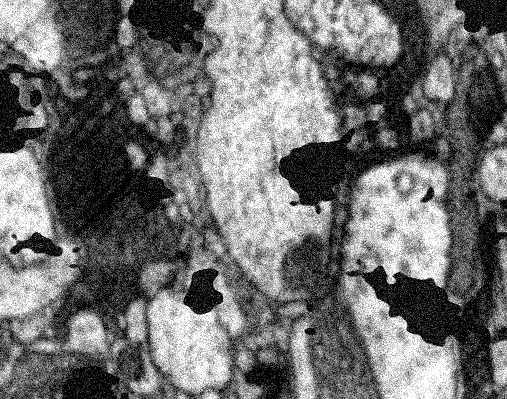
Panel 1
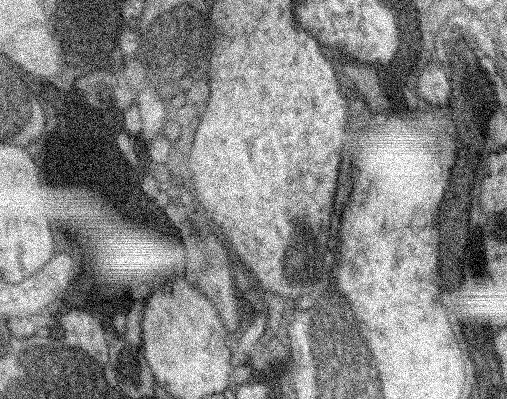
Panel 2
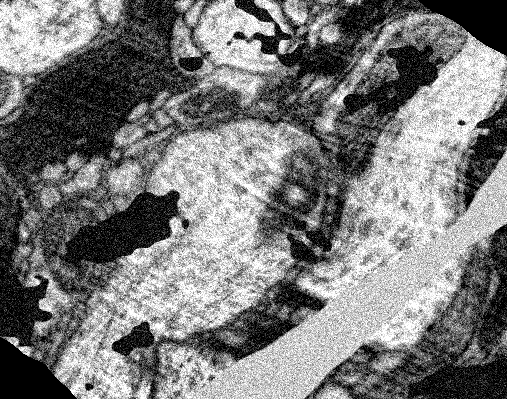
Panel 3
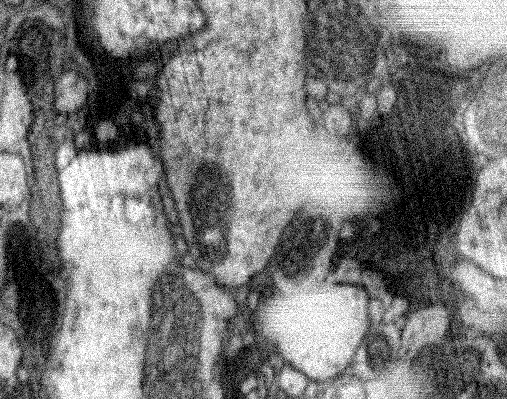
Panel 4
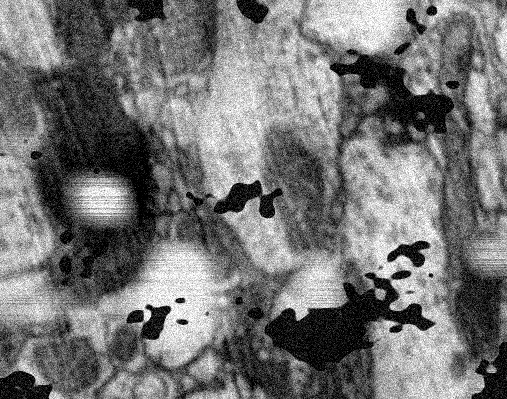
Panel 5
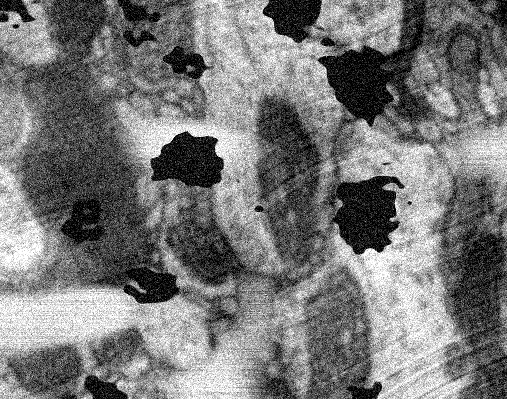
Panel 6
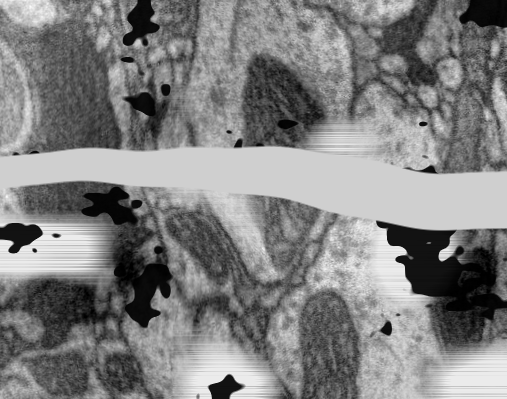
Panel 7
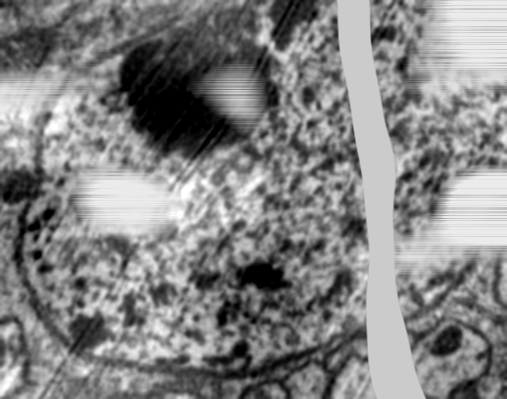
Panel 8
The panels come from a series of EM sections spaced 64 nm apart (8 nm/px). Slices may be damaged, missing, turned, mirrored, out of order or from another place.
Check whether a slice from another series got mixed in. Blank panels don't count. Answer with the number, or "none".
8

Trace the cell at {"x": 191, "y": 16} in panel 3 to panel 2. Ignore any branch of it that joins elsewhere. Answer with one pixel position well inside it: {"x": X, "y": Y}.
{"x": 133, "y": 337}

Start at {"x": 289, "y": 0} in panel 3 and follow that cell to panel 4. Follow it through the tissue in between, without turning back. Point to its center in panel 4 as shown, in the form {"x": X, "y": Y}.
{"x": 291, "y": 382}

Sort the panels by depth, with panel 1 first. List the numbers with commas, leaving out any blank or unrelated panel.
1, 2, 3, 4, 5, 6, 7

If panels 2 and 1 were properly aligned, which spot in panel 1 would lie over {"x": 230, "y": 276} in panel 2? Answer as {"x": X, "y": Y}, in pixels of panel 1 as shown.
{"x": 229, "y": 282}

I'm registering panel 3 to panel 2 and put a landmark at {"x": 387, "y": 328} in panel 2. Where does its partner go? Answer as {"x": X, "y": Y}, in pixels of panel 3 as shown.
{"x": 403, "y": 138}

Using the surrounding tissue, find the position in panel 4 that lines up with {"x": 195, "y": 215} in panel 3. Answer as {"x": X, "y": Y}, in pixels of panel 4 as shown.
{"x": 268, "y": 148}

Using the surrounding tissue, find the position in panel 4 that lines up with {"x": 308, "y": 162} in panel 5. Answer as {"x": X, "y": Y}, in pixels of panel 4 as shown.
{"x": 196, "y": 165}

